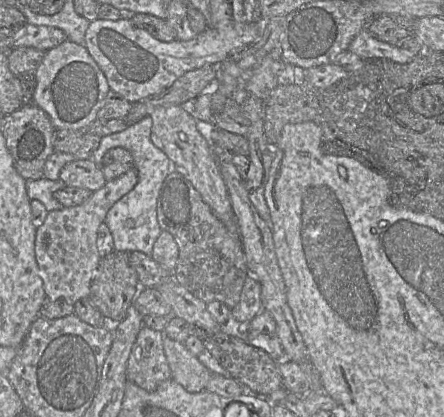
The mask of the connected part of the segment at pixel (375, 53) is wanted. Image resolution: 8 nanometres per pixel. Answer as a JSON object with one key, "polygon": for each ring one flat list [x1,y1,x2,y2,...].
{"polygon":[[364,28,351,41,348,51,362,59,380,58,404,64,412,61,419,54,412,54,392,45,378,40,370,31]]}

